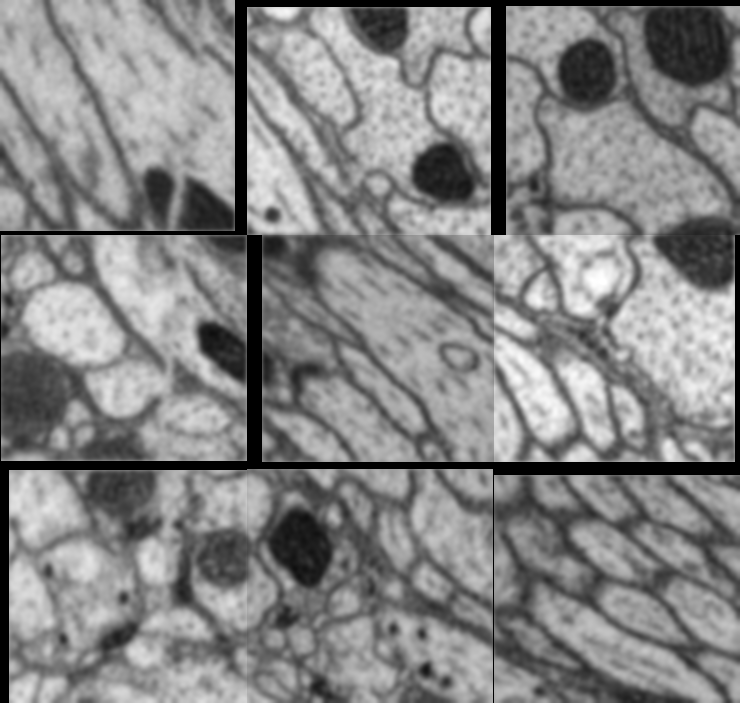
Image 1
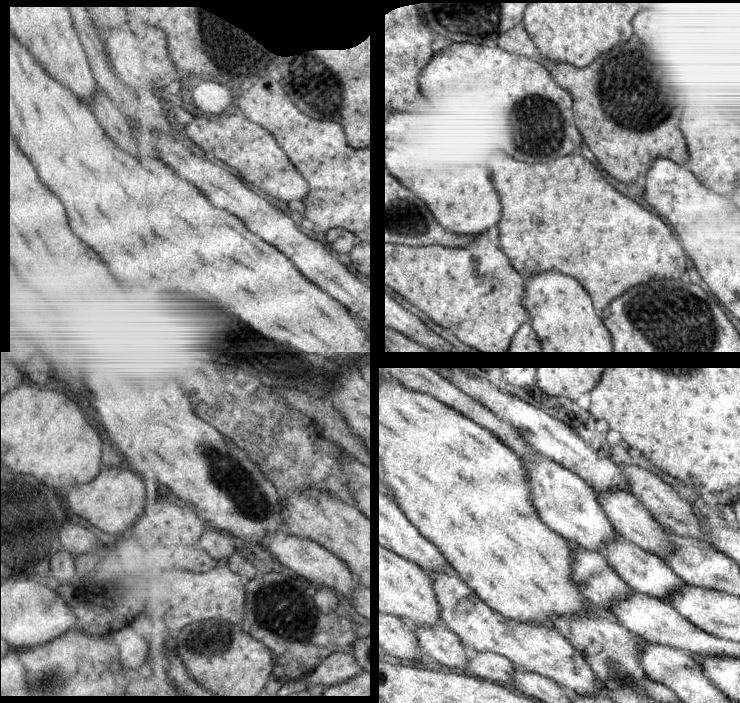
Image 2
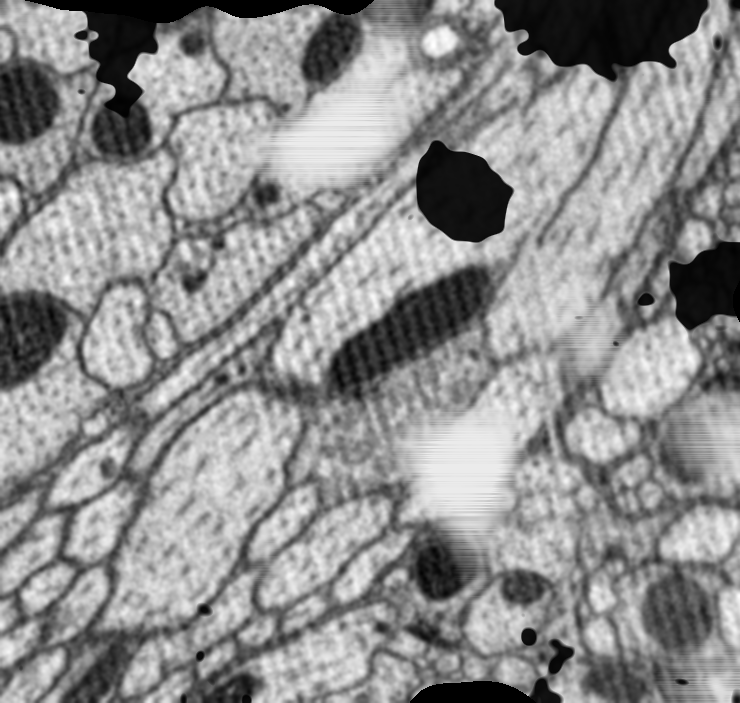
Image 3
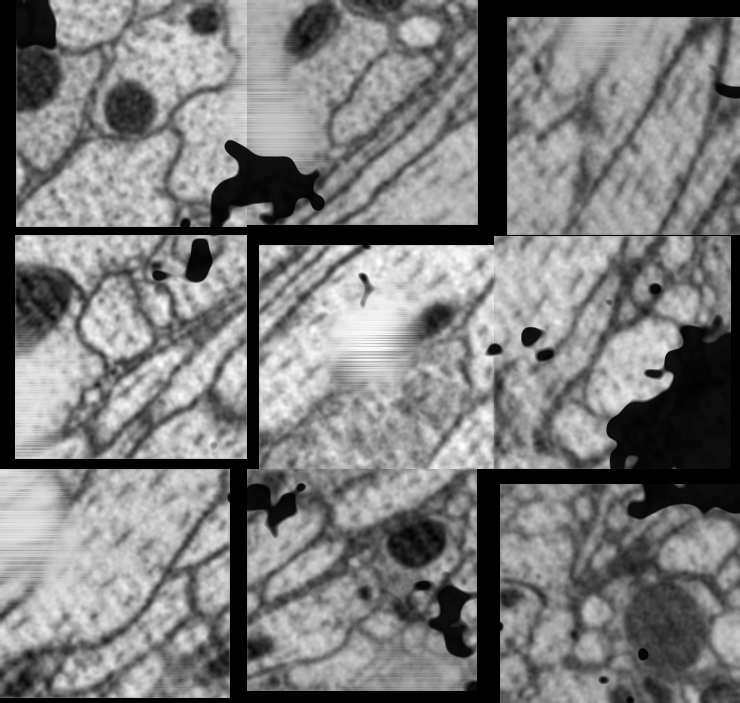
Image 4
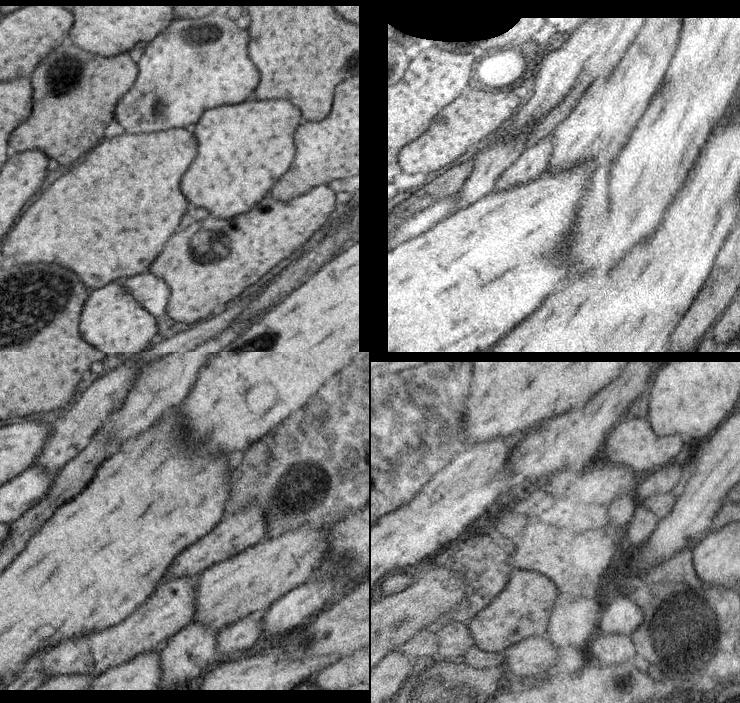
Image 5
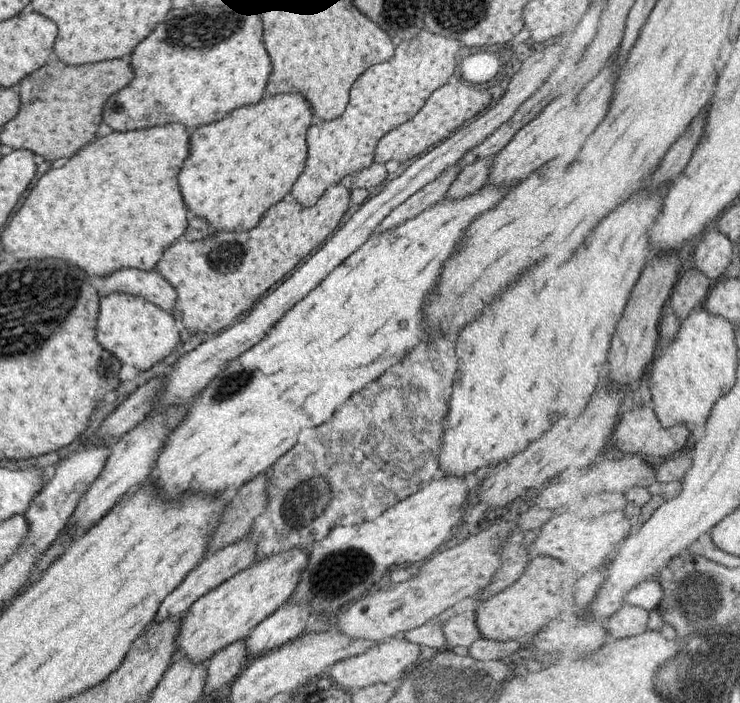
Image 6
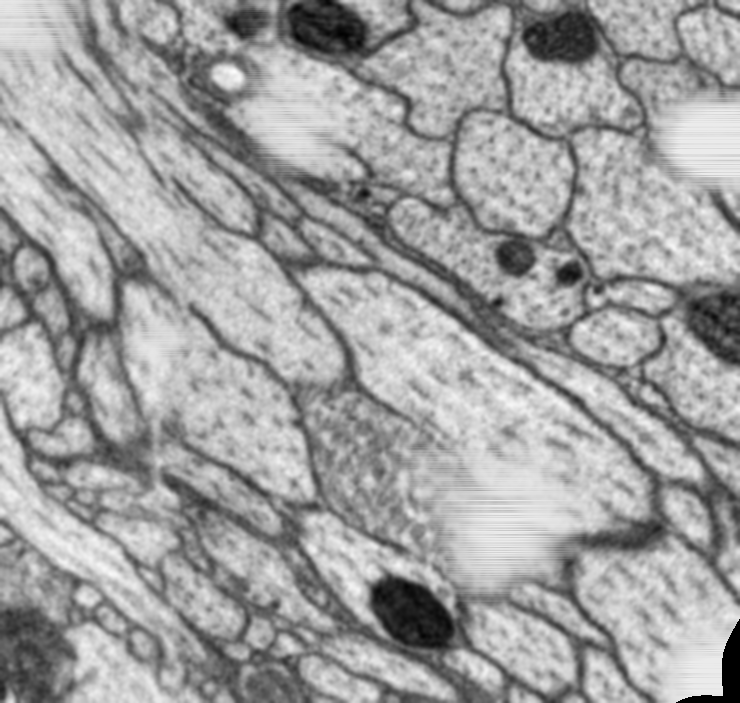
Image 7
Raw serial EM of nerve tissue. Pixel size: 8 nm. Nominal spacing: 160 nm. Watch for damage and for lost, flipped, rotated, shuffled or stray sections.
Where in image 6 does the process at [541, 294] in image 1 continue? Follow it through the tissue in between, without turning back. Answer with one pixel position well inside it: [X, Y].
[153, 287]

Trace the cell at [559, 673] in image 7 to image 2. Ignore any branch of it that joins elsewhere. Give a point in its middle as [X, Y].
[392, 585]

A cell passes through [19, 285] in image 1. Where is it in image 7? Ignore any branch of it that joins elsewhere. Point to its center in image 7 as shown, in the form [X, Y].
[0, 306]

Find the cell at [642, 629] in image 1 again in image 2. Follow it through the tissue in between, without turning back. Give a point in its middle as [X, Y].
[680, 671]

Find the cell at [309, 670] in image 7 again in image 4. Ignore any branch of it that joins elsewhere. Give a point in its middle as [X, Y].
[341, 669]

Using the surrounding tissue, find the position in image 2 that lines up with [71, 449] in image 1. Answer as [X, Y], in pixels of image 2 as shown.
[73, 574]

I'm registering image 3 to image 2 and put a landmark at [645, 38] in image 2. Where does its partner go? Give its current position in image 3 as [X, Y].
[10, 44]

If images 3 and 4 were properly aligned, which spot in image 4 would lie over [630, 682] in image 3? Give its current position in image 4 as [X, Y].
[612, 694]

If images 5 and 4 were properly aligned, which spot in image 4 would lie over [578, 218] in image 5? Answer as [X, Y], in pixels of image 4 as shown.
[516, 219]

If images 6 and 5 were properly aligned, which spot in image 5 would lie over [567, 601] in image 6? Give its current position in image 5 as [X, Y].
[566, 622]

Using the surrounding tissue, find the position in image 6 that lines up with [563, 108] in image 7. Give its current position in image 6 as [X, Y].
[194, 107]

